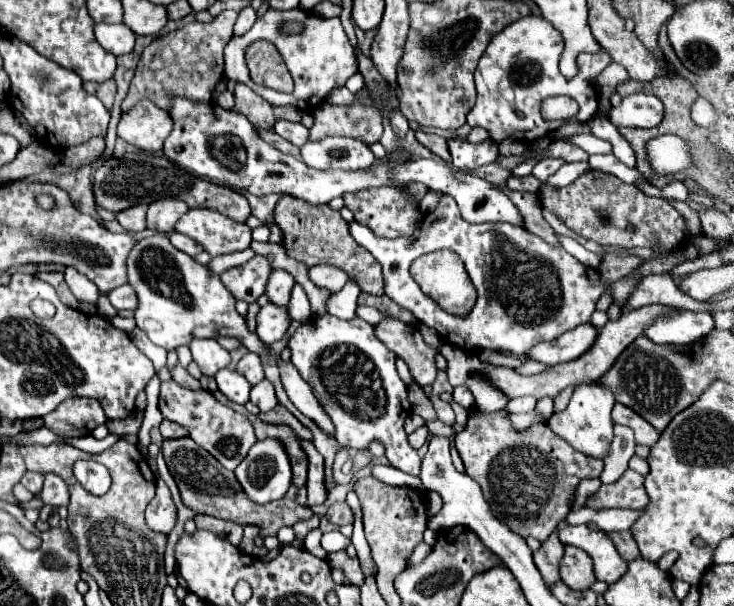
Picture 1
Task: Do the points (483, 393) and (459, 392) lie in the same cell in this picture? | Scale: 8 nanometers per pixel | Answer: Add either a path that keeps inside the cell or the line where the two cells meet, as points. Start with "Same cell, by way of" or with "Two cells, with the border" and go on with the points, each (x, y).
Two cells, with the border (467, 384), (467, 386), (471, 389), (472, 395), (474, 396), (475, 408)

